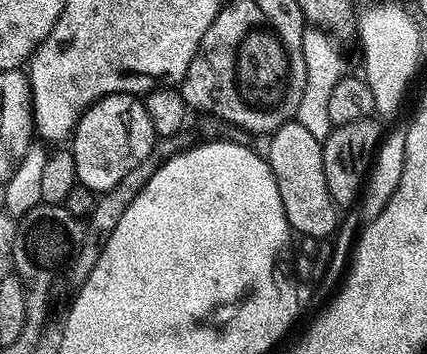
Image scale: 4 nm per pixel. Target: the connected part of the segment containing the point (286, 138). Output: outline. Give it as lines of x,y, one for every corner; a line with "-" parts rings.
296,119
269,134
268,141
270,146
264,149
264,156
276,179
280,203
284,203
284,215
291,230
302,237
329,238
338,225
339,210
328,191
328,182
324,180
322,142
317,141
306,128
300,127

